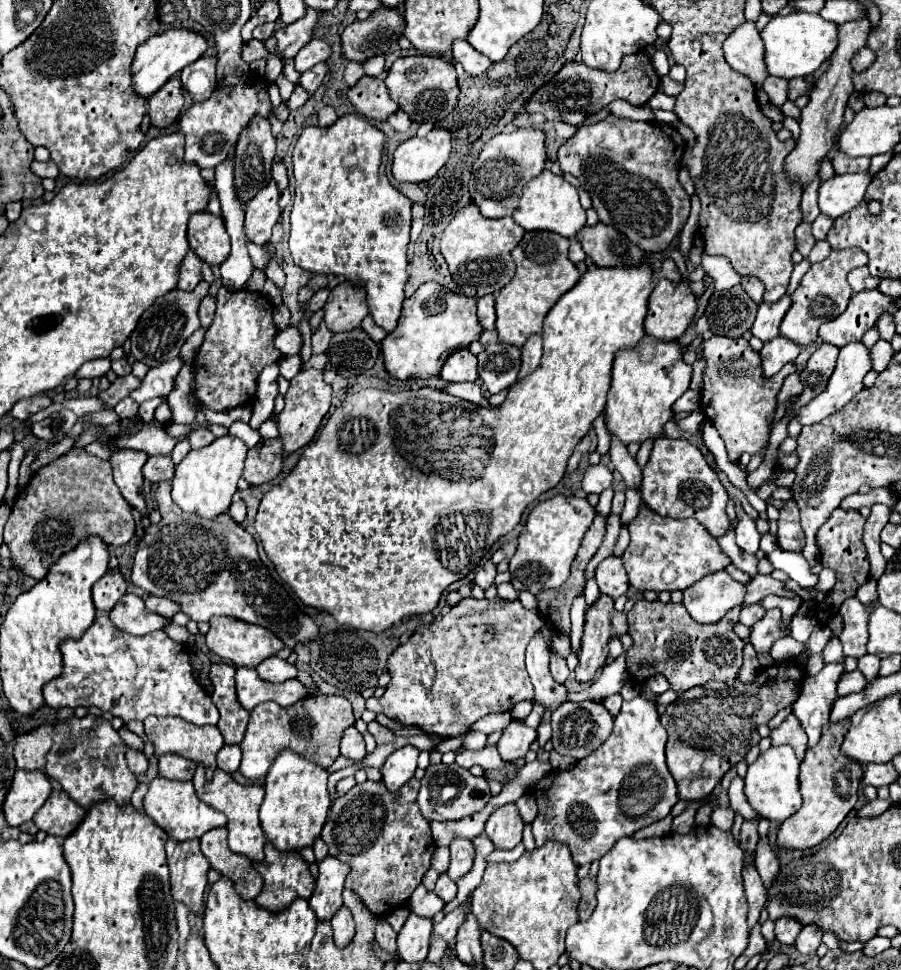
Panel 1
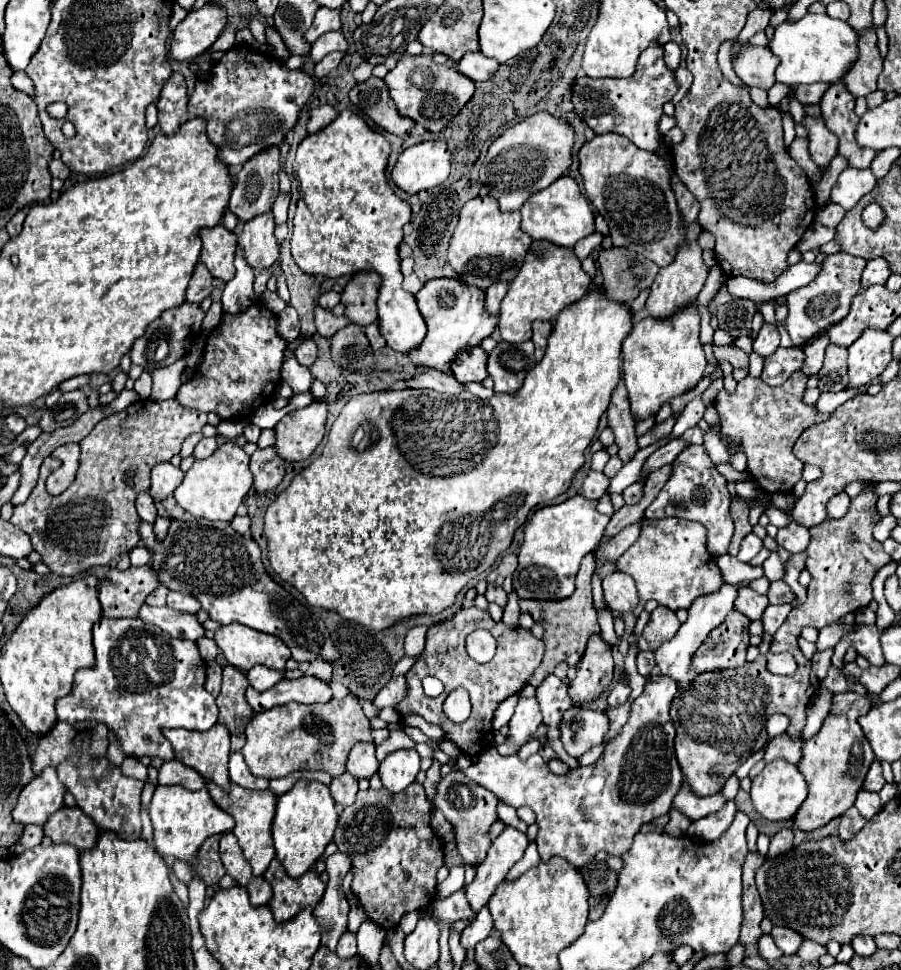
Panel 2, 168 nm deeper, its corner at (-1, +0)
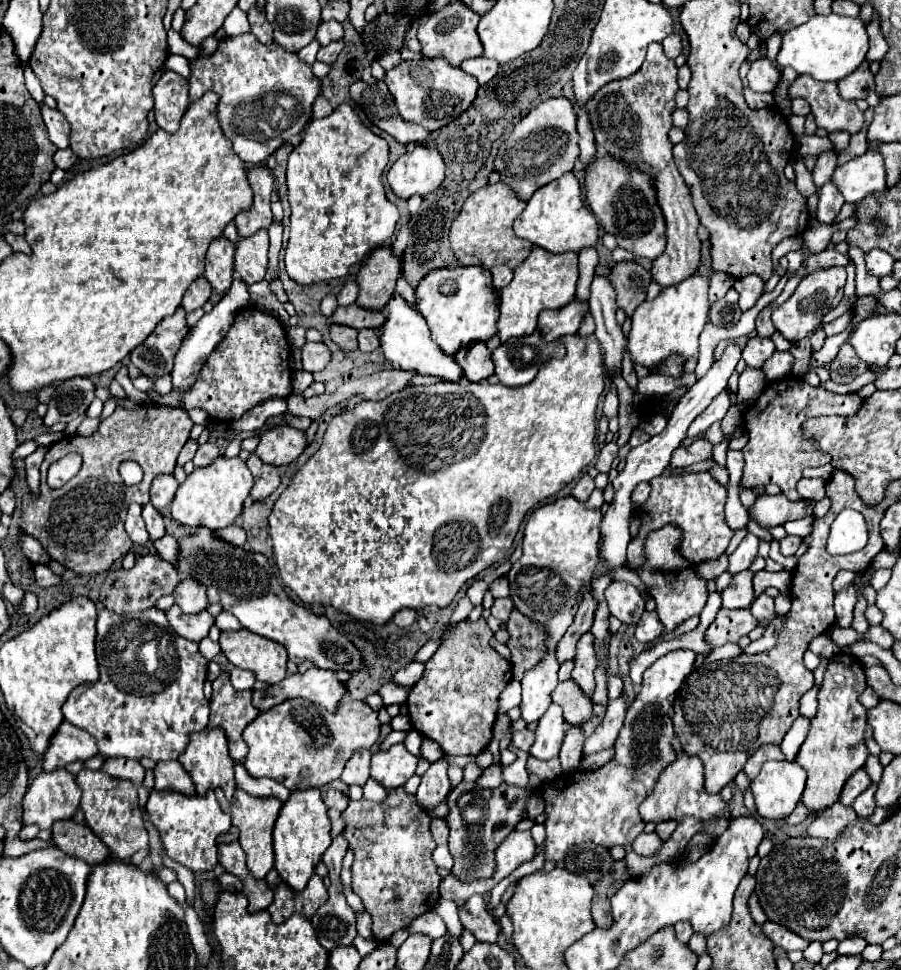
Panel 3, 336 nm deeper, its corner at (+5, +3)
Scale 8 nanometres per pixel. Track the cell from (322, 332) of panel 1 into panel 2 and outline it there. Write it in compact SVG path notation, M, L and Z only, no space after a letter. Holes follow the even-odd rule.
M319 305L315 307L315 325L317 325L317 331L319 335L323 335L325 339L331 339L339 329L343 329L345 325L349 325L351 321L341 315L341 317L335 317L331 311L325 311L321 309Z

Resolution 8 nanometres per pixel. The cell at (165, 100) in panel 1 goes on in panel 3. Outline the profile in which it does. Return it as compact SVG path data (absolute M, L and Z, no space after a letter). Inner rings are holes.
M165 70L157 84L153 86L155 98L155 120L159 128L167 132L177 132L179 122L189 106L189 84L177 72Z

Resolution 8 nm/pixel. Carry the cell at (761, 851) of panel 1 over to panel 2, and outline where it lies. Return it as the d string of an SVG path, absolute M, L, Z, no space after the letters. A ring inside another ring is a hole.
M785 827L785 829L781 829L781 831L771 839L769 855L767 855L767 857L777 857L779 853L789 851L789 847L793 847L793 829Z

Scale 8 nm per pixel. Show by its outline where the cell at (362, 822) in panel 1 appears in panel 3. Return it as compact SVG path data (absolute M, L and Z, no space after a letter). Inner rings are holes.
M403 788L389 790L383 802L371 800L351 800L347 810L341 814L345 828L343 838L349 842L349 848L355 852L355 862L351 866L353 872L353 892L363 900L365 910L373 918L373 932L379 940L389 940L395 930L407 928L413 918L433 910L435 902L439 900L439 874L437 866L431 858L435 842L429 834L431 818L427 812L421 810L413 794L407 794Z

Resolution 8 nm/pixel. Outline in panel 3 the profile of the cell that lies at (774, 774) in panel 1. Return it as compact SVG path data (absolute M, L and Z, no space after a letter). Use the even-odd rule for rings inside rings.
M783 760L783 762L763 764L759 776L755 780L751 780L751 792L755 798L757 814L763 818L769 818L769 820L787 818L793 812L793 808L797 806L797 802L805 790L805 778L807 778L807 774L797 762Z

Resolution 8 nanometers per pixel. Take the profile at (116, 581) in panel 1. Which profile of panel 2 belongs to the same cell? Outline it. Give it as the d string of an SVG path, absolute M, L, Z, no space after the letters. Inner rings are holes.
M151 565L129 567L127 571L111 569L99 585L99 601L105 617L135 617L151 595L161 585L157 571Z

